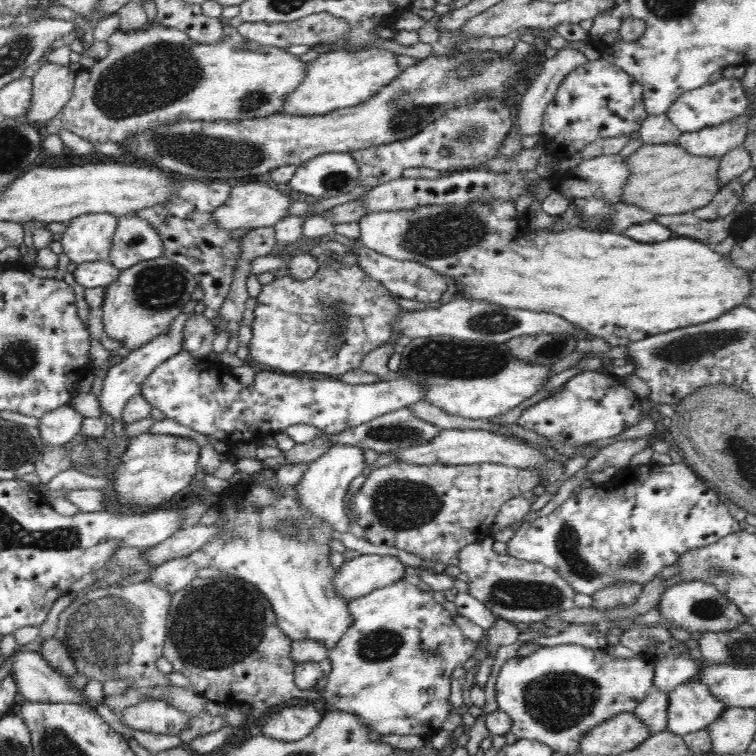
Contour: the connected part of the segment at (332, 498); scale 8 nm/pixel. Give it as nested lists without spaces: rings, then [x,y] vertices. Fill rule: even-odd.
[[[336,444],[326,454],[309,464],[295,486],[297,500],[311,516],[317,516],[322,522],[327,522],[333,530],[341,533],[348,532],[351,528],[350,520],[344,511],[344,496],[348,492],[350,481],[360,476],[366,466],[362,448]]]

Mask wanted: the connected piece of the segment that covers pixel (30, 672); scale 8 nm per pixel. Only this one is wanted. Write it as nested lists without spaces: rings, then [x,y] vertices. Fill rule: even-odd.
[[[14,652],[12,656],[12,677],[17,684],[17,692],[20,692],[24,696],[25,700],[31,700],[32,702],[51,702],[51,703],[88,703],[82,695],[80,695],[80,689],[74,689],[70,683],[68,683],[68,677],[64,675],[58,675],[56,671],[52,671],[50,665],[44,661],[42,655],[38,652]]]

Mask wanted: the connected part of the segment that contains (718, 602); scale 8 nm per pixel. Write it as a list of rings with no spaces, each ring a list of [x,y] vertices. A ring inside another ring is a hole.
[[[692,580],[690,582],[677,583],[675,586],[662,591],[660,604],[661,625],[666,629],[683,628],[689,633],[697,632],[726,632],[726,630],[738,628],[746,624],[746,617],[740,613],[734,603],[726,599],[724,592],[718,591],[714,585]]]

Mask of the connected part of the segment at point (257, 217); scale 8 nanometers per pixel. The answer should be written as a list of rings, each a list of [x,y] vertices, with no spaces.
[[[243,181],[240,186],[232,187],[227,201],[213,212],[211,220],[224,230],[238,230],[238,228],[251,228],[269,226],[273,227],[280,219],[287,217],[288,207],[293,201],[286,194],[275,190],[271,183],[248,183]]]

